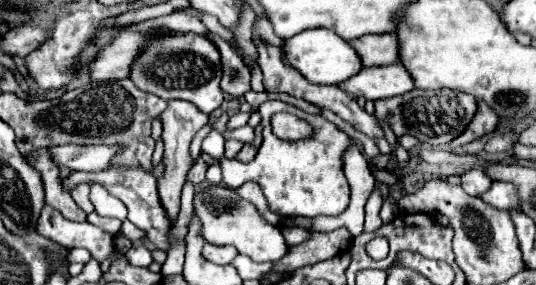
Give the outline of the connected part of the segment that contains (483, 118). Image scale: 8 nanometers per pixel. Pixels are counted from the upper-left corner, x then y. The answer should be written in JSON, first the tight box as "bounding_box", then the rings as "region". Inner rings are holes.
{"bounding_box":[450,104,498,148],"region":[[[480,104],[480,112],[476,112],[472,124],[466,128],[464,134],[460,134],[456,140],[450,142],[450,148],[458,148],[458,146],[464,146],[476,138],[482,138],[484,134],[490,134],[494,132],[498,124],[498,116],[486,106],[486,104]]]}

